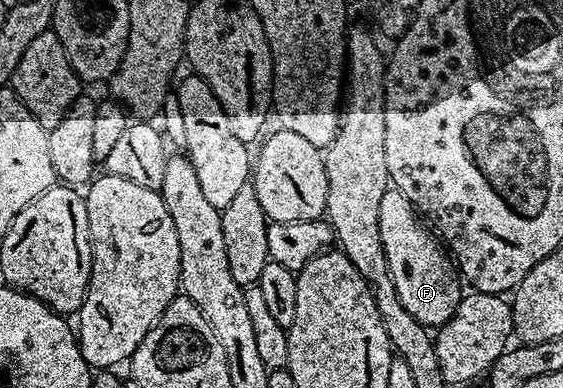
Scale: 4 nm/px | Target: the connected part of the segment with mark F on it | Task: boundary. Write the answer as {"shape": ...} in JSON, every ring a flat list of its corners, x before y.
{"shape":[[390,188,382,196,378,232,382,232,382,248,386,252,388,271,406,312,429,328,445,326,460,303,462,282,449,251,430,229,418,207,402,191]]}

